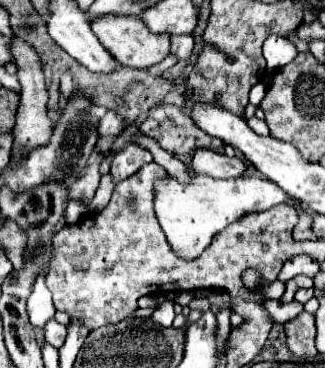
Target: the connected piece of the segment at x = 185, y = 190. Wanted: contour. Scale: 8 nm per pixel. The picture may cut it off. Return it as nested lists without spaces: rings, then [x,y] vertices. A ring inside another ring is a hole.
[[[193,176],[193,182],[189,186],[183,186],[177,180],[167,178],[165,182],[157,182],[155,186],[155,214],[171,248],[179,256],[191,260],[197,258],[211,244],[211,238],[217,232],[221,232],[231,222],[239,220],[243,214],[269,210],[271,206],[287,202],[287,198],[289,194],[281,190],[275,182],[255,176],[222,180],[209,176]]]

